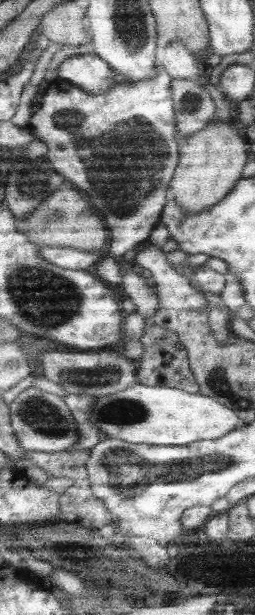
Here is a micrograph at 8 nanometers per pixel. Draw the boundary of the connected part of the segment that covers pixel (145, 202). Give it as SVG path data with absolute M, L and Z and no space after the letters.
M162 60L158 62L152 79L134 85L116 84L116 88L102 94L86 92L58 76L44 93L42 108L30 119L28 128L37 134L38 139L49 144L47 158L50 158L56 170L74 182L74 186L86 190L89 199L109 223L112 242L101 262L90 269L109 283L123 283L123 272L118 261L136 246L145 244L156 226L164 223L165 208L173 194L173 178L181 163L180 132L177 132L177 107L172 98L172 82L174 78L166 71Z

